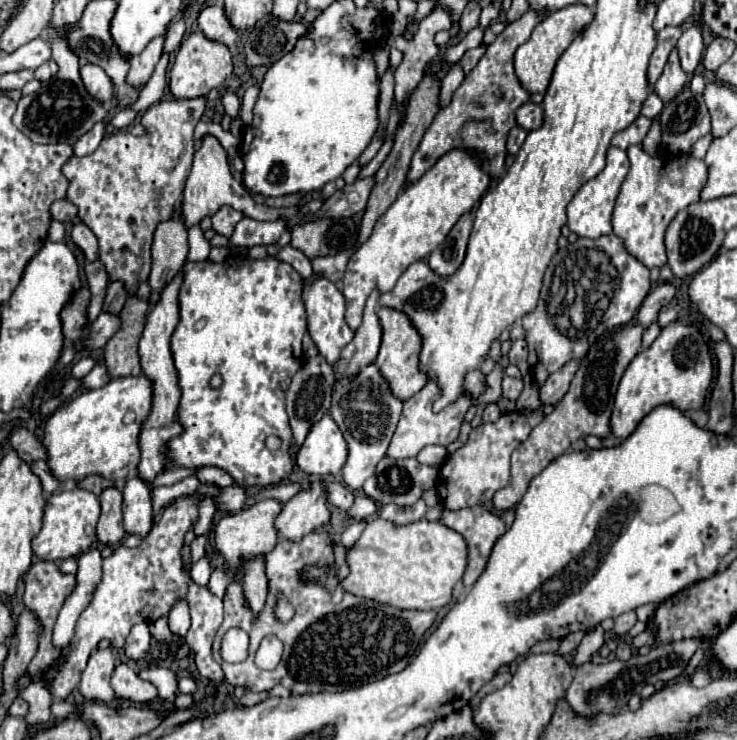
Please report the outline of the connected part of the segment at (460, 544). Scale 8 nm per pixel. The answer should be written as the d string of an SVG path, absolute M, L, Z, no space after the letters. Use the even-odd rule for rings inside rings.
M374 518L366 524L358 544L346 554L350 576L344 580L344 590L362 598L370 598L400 610L438 610L450 604L452 588L462 580L466 570L466 540L462 534L450 530L442 522L418 520L408 526L394 526L382 518Z

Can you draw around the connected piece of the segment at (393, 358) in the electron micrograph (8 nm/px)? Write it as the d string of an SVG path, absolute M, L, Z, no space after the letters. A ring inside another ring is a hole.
M378 308L376 314L378 314L380 326L382 326L382 344L380 344L380 352L376 358L378 372L382 374L382 378L386 378L390 392L398 400L406 402L414 394L418 394L418 390L422 390L422 386L426 384L426 376L418 368L418 354L422 348L422 338L416 332L416 328L410 324L406 314L402 314L398 310L388 310L388 308Z

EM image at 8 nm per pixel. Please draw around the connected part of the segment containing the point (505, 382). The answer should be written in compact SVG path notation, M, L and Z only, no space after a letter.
M504 376L502 378L502 396L504 398L518 400L522 388L524 388L524 382L520 378L510 378L510 376Z

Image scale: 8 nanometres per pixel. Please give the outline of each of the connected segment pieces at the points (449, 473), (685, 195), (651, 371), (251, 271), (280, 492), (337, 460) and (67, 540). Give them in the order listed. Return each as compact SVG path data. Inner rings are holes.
M542 408L530 414L502 414L498 422L472 428L468 442L454 450L440 468L436 490L446 510L462 510L470 506L484 506L492 496L510 484L510 454L528 438L532 428L544 418Z
M640 144L630 146L626 152L632 168L614 206L614 234L624 240L628 254L638 258L646 268L662 268L666 264L666 226L672 222L674 214L700 200L700 190L704 188L708 176L706 164L704 160L696 160L688 154L672 156L668 152L660 152L658 156L650 156L642 150Z
M672 322L660 332L658 340L648 350L642 350L626 368L610 418L612 434L616 438L628 438L636 430L638 422L650 410L662 404L676 406L682 412L702 408L712 384L712 376L712 358L706 342L702 340L702 334L692 324Z
M240 258L232 262L186 262L182 270L182 286L178 292L178 304L180 304L180 322L172 334L170 350L174 358L174 368L178 376L178 386L180 386L180 404L178 404L178 422L182 424L182 434L166 442L166 458L168 458L168 470L176 468L204 468L204 466L216 466L226 470L236 484L240 486L268 486L268 484L280 484L284 482L290 472L292 472L292 430L288 424L288 414L286 414L286 390L292 382L292 376L298 372L302 366L302 336L306 332L306 312L304 312L304 302L302 302L302 278L300 274L286 262L278 262L274 258L266 260L252 260L252 258ZM218 374L222 376L220 388L212 388L210 380L212 376ZM268 436L280 436L282 446L278 450L268 450L266 448L266 438Z
M284 484L284 486L276 486L276 488L262 490L260 494L250 496L250 498L246 500L246 506L242 506L242 510L250 508L250 506L254 506L258 500L266 500L266 498L274 498L274 500L278 500L280 504L286 504L286 502L288 502L294 494L298 494L300 490L302 490L300 484Z
M324 416L312 426L306 442L300 446L296 464L312 478L326 478L338 476L346 464L346 458L348 446L340 428L332 416Z
M64 488L60 492L54 492L44 506L44 518L42 518L42 530L32 540L34 554L42 560L66 560L76 558L82 552L90 550L90 546L96 542L96 522L100 518L100 500L88 490L82 488Z

